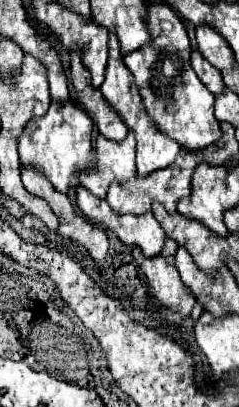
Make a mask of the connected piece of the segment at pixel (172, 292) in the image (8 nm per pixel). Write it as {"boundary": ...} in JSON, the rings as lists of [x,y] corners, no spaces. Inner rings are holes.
{"boundary":[[[165,237],[165,247],[161,255],[157,257],[143,257],[139,247],[133,247],[133,257],[143,269],[143,273],[149,279],[151,289],[155,291],[155,297],[169,309],[179,311],[181,315],[191,315],[191,309],[195,305],[195,297],[189,293],[187,285],[181,281],[179,271],[175,269],[175,251],[177,241],[171,237]]]}

